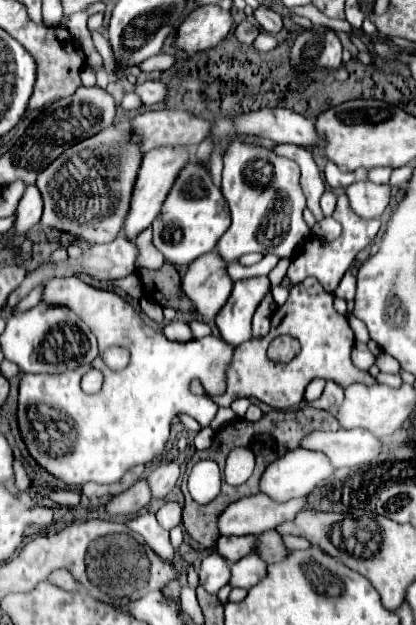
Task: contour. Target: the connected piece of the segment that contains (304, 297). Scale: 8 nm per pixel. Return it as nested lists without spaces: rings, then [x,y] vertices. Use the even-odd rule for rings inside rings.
[[[306,278],[304,282],[292,286],[286,304],[274,310],[272,314],[272,328],[268,336],[260,340],[248,340],[234,350],[232,362],[226,370],[226,390],[224,394],[212,396],[214,402],[218,406],[230,406],[236,398],[256,398],[276,410],[290,410],[300,406],[300,402],[304,400],[304,388],[312,378],[334,380],[342,388],[354,382],[374,384],[376,380],[368,372],[362,372],[352,364],[350,350],[354,346],[354,334],[352,328],[348,326],[346,316],[334,310],[332,300],[334,296],[322,290],[322,286],[314,278]],[[282,334],[290,334],[298,338],[302,346],[300,354],[288,364],[276,364],[266,358],[268,344]],[[240,378],[242,378],[242,390],[240,390]]]

